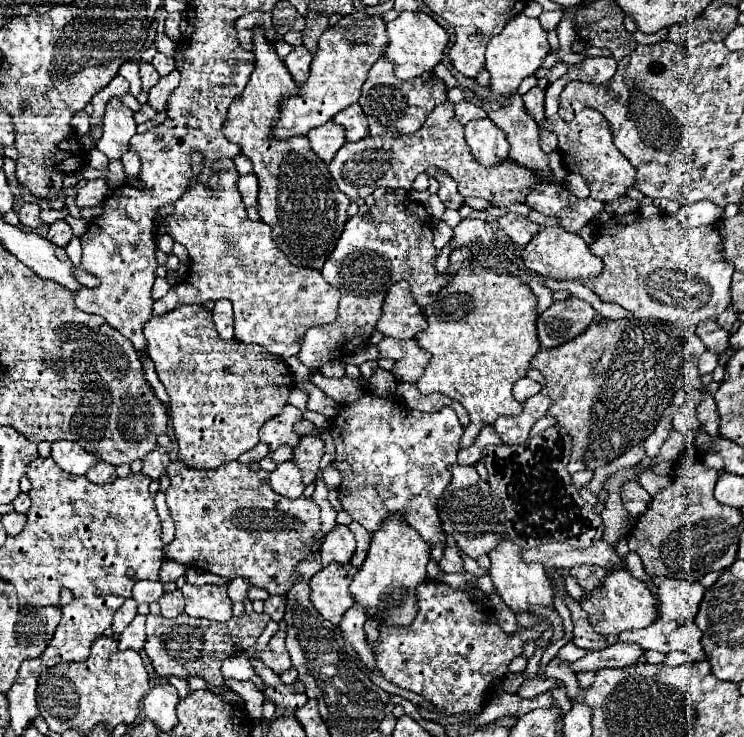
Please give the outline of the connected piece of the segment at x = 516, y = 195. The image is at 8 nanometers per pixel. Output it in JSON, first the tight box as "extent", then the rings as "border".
{"extent":[328,102,542,208],"border":[[[444,102],[432,110],[426,118],[426,124],[418,128],[414,134],[394,134],[386,132],[382,136],[366,136],[358,142],[346,142],[334,160],[328,164],[328,170],[338,184],[338,188],[350,198],[366,198],[376,188],[404,188],[410,190],[414,178],[422,174],[428,166],[438,166],[446,170],[454,182],[458,184],[458,192],[462,196],[476,196],[488,200],[496,208],[508,208],[512,204],[524,204],[522,196],[526,196],[526,188],[530,184],[538,184],[542,180],[534,180],[534,172],[526,172],[520,164],[506,158],[502,164],[494,168],[482,168],[474,160],[470,146],[464,142],[464,128],[454,116],[454,104]]]}

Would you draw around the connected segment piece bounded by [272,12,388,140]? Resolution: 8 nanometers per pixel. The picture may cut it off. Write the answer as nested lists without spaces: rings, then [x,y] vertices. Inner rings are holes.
[[[352,12],[340,18],[340,24],[330,26],[318,40],[318,50],[314,54],[308,80],[298,86],[296,96],[282,98],[278,118],[272,126],[272,136],[276,136],[276,140],[304,136],[314,126],[328,122],[336,112],[354,104],[360,98],[360,88],[368,70],[382,56],[386,42],[386,24],[380,16]]]

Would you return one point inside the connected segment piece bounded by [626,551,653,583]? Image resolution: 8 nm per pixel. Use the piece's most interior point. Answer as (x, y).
(634, 565)

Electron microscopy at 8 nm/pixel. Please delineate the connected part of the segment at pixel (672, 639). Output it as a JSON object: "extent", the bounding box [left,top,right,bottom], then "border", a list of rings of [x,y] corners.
{"extent":[618,578,710,662],"border":[[[666,578],[658,584],[658,598],[662,604],[662,618],[654,624],[650,624],[648,628],[642,630],[628,630],[628,632],[620,632],[618,640],[620,642],[634,642],[644,650],[658,650],[662,654],[666,652],[674,652],[680,650],[684,654],[688,654],[688,658],[692,662],[702,662],[702,660],[710,660],[700,644],[702,632],[694,622],[694,616],[698,612],[700,600],[704,596],[706,588],[700,582],[688,582],[688,580],[674,580],[674,578]]]}

